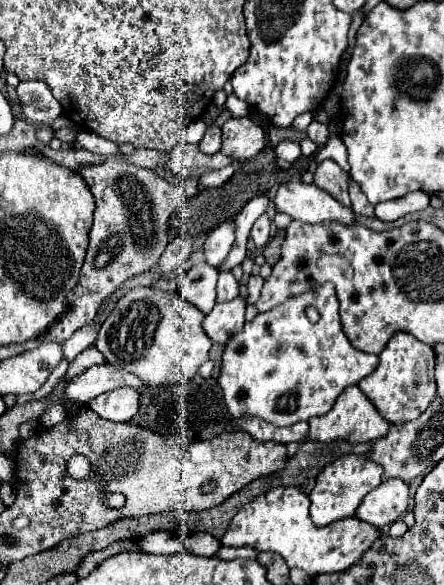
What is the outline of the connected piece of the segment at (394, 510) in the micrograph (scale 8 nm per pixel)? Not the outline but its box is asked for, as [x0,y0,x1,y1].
[355,478,409,528]

